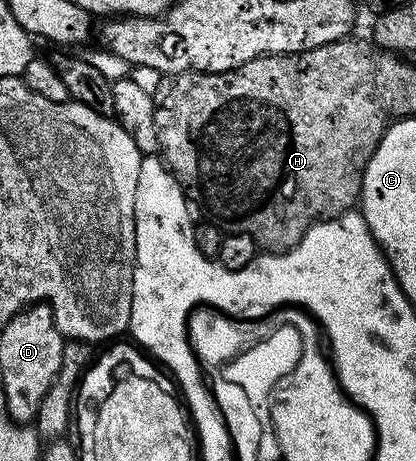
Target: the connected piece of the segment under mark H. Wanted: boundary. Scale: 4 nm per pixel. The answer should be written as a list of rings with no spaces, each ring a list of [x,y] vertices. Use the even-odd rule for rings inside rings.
[[[354,40],[333,41],[324,47],[316,47],[303,53],[271,53],[269,57],[257,57],[246,61],[239,69],[229,69],[227,73],[191,71],[163,76],[162,82],[154,92],[154,114],[161,160],[170,174],[177,179],[178,186],[187,198],[195,206],[198,204],[200,208],[207,209],[211,213],[209,216],[223,230],[232,235],[249,237],[259,250],[285,253],[287,249],[300,243],[300,239],[311,225],[316,225],[319,221],[330,221],[342,213],[351,212],[359,204],[366,164],[372,159],[380,139],[386,133],[388,117],[382,112],[382,104],[374,87],[376,55],[374,51],[370,51],[371,42]]]

